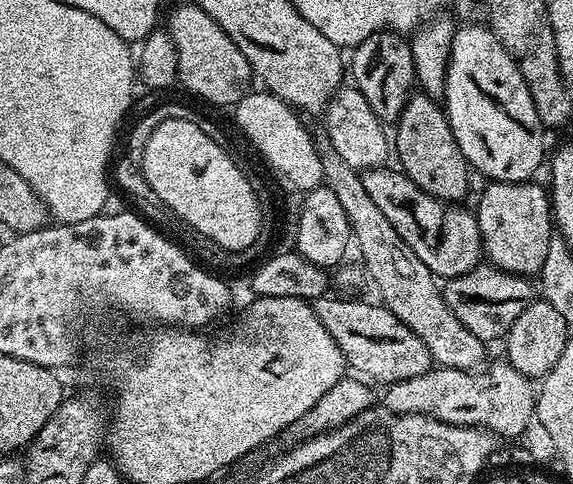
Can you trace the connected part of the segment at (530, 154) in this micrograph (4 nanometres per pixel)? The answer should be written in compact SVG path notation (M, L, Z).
M472 24L461 25L453 36L442 97L442 105L454 132L454 140L458 140L458 148L462 148L462 156L467 160L469 167L482 172L485 178L491 181L526 182L535 179L536 169L546 162L546 129L538 118L526 80L523 79L515 59L487 25L468 25Z

